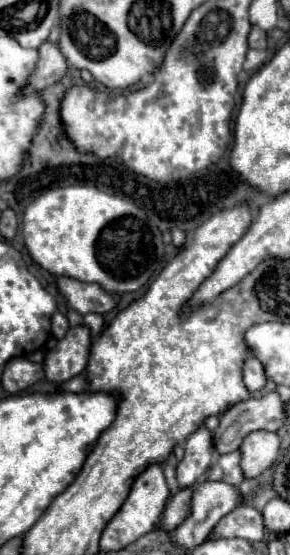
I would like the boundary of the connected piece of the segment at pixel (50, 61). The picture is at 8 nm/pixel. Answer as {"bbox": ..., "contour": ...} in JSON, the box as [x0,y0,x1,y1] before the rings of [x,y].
{"bbox":[21,44,67,94],"contour":[[[41,44],[39,48],[39,62],[35,70],[31,72],[27,84],[23,86],[21,94],[33,94],[37,90],[43,90],[45,86],[57,82],[67,70],[67,62],[57,50],[57,44]]]}

